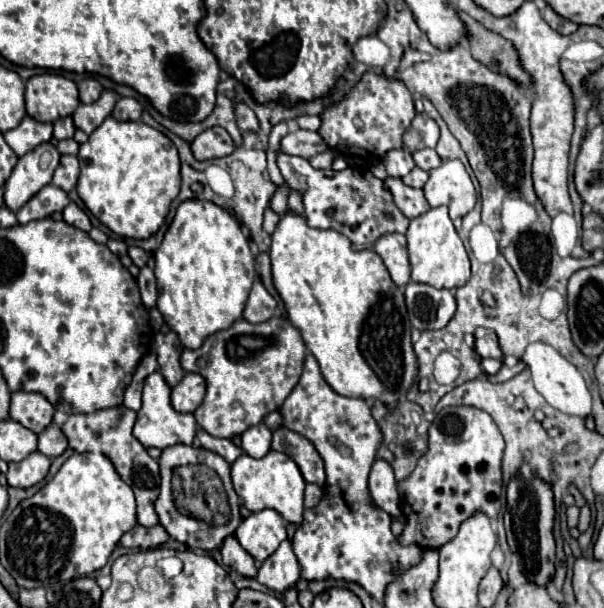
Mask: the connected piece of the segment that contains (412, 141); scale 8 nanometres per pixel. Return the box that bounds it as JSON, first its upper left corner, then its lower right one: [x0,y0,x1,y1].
[403,114,439,152]

